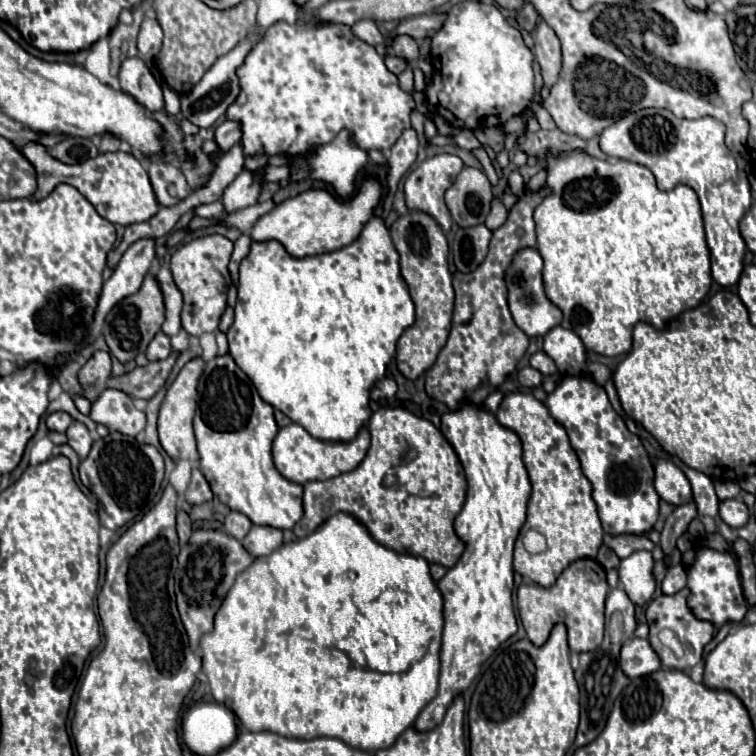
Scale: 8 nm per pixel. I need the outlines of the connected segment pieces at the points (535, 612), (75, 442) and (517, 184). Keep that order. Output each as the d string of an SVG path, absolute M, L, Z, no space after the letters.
M592 558L572 562L550 588L522 584L518 588L518 612L530 642L534 646L542 646L552 628L556 624L564 624L568 628L570 652L582 654L596 650L604 638L604 602L608 592L610 586L606 582L606 570Z
M74 420L70 424L70 428L66 430L66 436L68 436L68 444L78 452L78 456L86 458L90 452L90 446L92 446L92 436L90 436L88 428L82 422Z
M518 169L513 170L508 177L511 192L515 196L520 196L523 191L523 178Z

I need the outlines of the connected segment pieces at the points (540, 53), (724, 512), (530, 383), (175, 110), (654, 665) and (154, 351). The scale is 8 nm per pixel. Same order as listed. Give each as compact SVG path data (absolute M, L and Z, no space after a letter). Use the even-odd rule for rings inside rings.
M542 20L534 34L534 54L542 68L544 84L550 88L560 72L562 66L562 54L560 54L560 40L556 32Z
M732 498L732 500L720 500L718 516L720 516L728 526L740 528L740 526L744 526L744 524L748 522L750 512L748 512L748 508L746 508L746 504L744 504L742 500Z
M526 366L526 368L522 368L518 372L518 382L524 388L540 388L542 386L542 380L544 380L544 376L538 370L530 368L530 366Z
M167 85L163 86L164 108L171 115L180 113L180 95Z
M644 638L626 642L620 650L620 666L628 678L646 676L660 668L660 658Z
M158 332L154 336L154 340L150 342L148 350L146 350L146 356L148 360L166 360L172 352L172 346L170 346L170 336L166 336L164 332Z

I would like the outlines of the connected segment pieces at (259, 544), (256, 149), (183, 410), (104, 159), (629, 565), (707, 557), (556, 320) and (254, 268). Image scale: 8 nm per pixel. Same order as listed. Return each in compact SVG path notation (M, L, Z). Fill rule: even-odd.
M252 526L242 544L254 558L266 556L282 544L282 530L272 526Z
M304 16L294 24L276 22L252 46L236 74L240 80L240 94L228 106L226 118L240 124L244 156L310 154L316 146L332 142L344 128L352 134L358 148L386 150L400 138L402 130L410 126L410 112L414 110L412 94L400 88L398 76L386 68L384 58L364 40L356 38L346 24L312 22Z
M196 358L190 360L178 374L178 378L172 382L172 386L166 390L166 396L162 400L160 406L160 414L158 414L158 438L162 448L166 450L166 454L178 462L178 460L192 460L196 462L198 450L196 450L196 438L192 432L192 418L194 418L194 410L196 410L196 398L198 398L198 378L200 378L200 370L204 368L204 360Z
M26 142L24 146L16 146L16 148L28 158L28 162L36 170L38 190L32 196L32 200L40 200L48 196L58 182L64 182L78 188L78 192L96 208L96 212L102 218L122 226L128 226L134 222L148 222L160 208L160 204L156 202L148 172L140 164L140 160L134 158L130 152L106 152L95 158L89 158L84 162L84 166L82 164L70 166L52 158L40 142Z
M638 550L620 562L618 568L620 582L634 604L642 606L652 598L656 590L656 580L652 570L654 570L654 558L652 552L648 550Z
M698 550L696 562L688 568L688 606L692 606L692 612L698 618L710 620L716 628L720 628L724 622L740 622L746 614L744 598L742 598L742 586L738 580L738 568L734 564L734 558L730 554L722 554L716 550Z
M526 248L520 250L508 268L508 304L514 316L514 322L528 334L528 336L544 336L550 328L560 324L562 310L550 302L542 286L542 258L536 250Z
M372 218L366 228L362 230L362 234L358 236L358 240L354 240L352 244L336 250L336 252L328 252L328 254L316 254L316 256L306 256L306 258L294 258L286 252L286 248L278 242L278 240L266 240L266 242L254 242L250 246L250 254L240 262L240 278L238 278L238 302L234 306L234 324L228 330L228 344L230 344L230 354L234 358L234 362L248 374L248 378L252 380L252 384L256 386L258 394L262 396L262 400L266 400L268 404L272 404L274 408L278 408L280 412L284 412L292 422L304 426L310 436L324 440L324 442L348 442L348 438L356 436L356 430L360 430L360 426L364 426L370 418L370 408L368 408L368 400L370 400L370 388L386 374L386 366L388 362L394 358L396 352L396 342L402 336L402 332L406 328L410 328L414 324L414 304L408 292L408 286L400 274L400 256L392 244L390 232L384 226L384 222L380 218Z

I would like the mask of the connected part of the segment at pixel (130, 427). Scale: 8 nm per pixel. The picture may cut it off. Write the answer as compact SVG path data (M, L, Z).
M114 388L100 392L100 396L92 402L90 418L98 424L108 426L110 430L128 436L136 436L146 426L144 412L134 408L132 398L126 392Z

